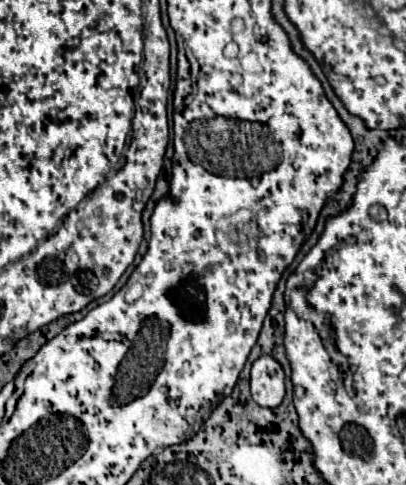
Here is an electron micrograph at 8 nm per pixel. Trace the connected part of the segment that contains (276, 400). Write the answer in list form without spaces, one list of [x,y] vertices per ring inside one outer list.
[[[262,356],[252,364],[252,398],[266,408],[276,408],[282,404],[284,388],[284,370],[272,356]]]

